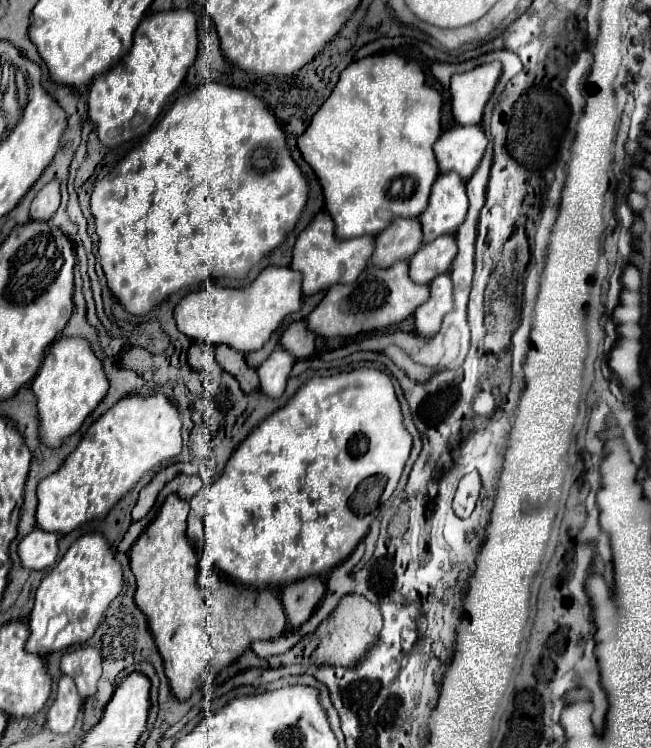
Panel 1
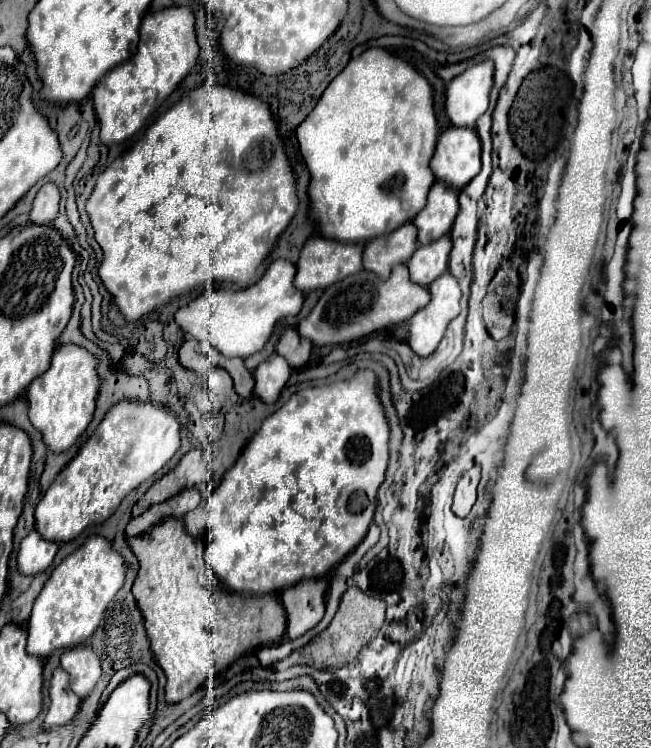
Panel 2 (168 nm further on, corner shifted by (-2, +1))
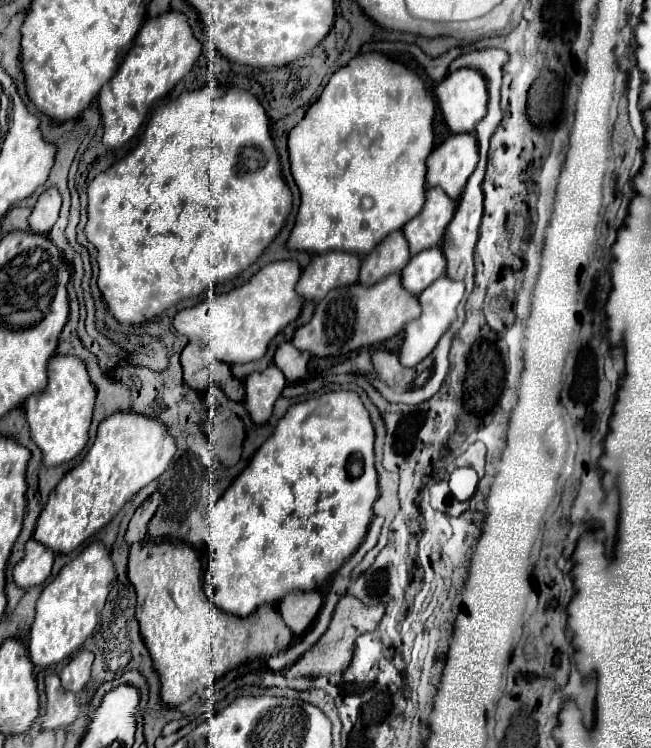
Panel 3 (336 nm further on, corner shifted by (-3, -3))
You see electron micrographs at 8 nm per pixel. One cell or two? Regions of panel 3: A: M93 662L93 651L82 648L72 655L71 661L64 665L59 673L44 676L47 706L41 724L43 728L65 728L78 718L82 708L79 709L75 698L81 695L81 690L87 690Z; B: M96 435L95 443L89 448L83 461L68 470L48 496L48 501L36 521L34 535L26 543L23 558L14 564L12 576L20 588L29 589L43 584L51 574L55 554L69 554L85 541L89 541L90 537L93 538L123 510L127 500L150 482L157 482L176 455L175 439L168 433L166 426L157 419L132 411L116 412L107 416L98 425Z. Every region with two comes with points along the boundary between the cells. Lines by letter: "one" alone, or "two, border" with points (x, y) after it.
A: two, border (57, 673), (61, 685), (78, 694)
B: two, border (32, 537), (48, 547), (54, 554)

